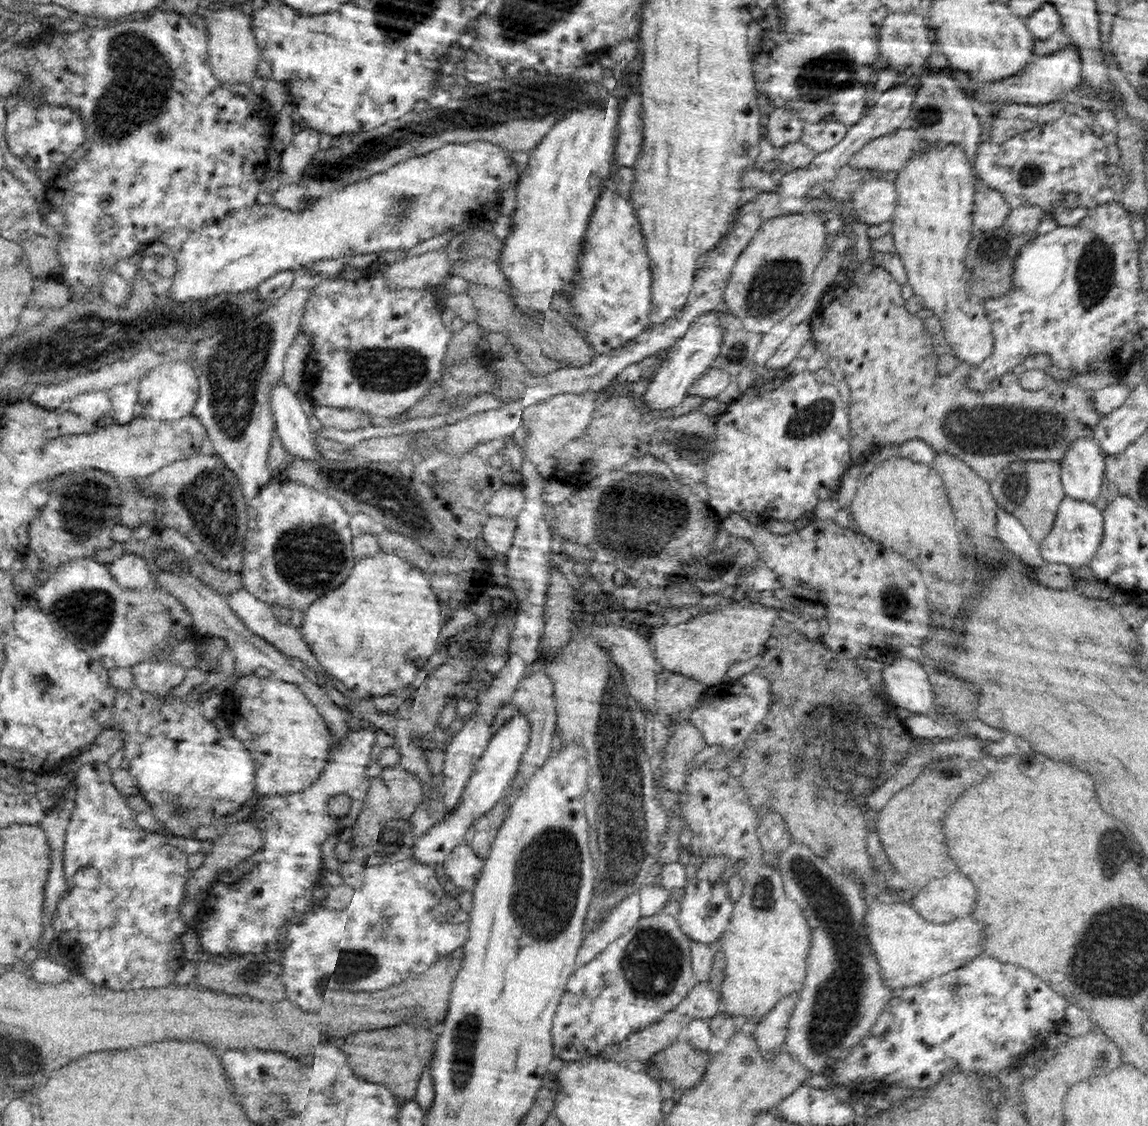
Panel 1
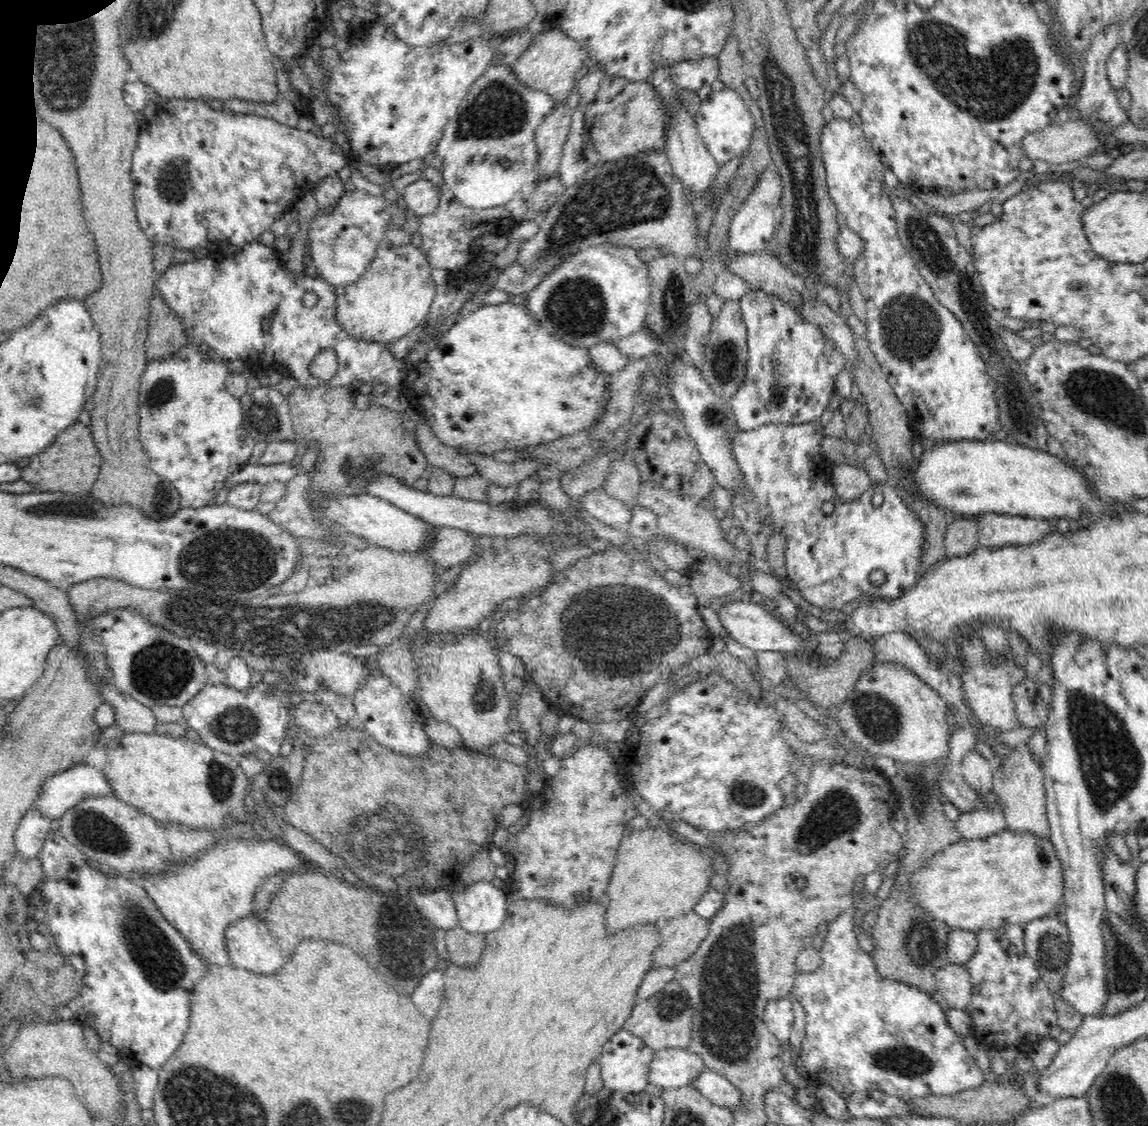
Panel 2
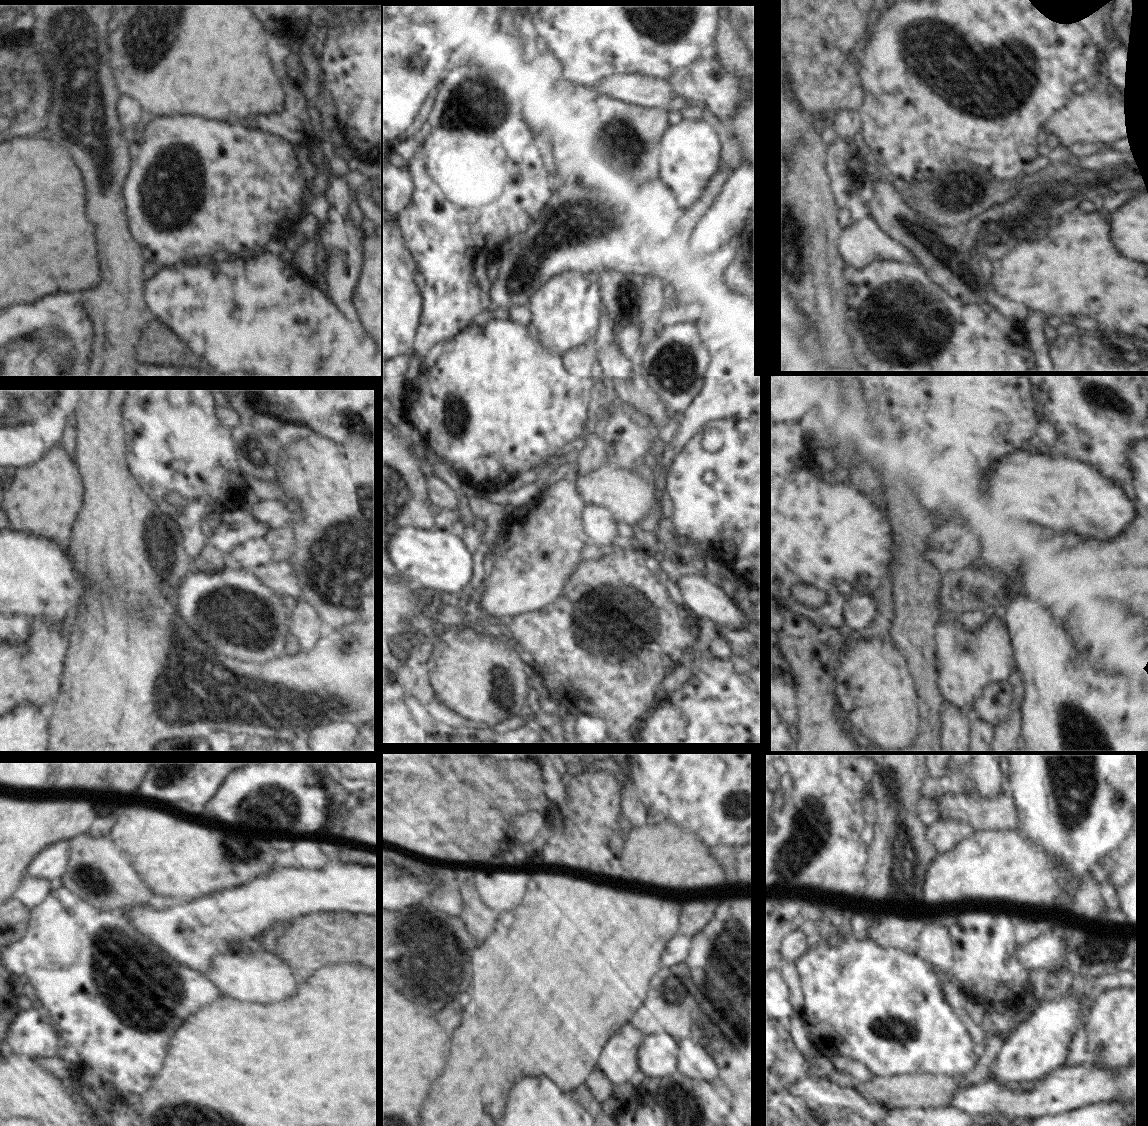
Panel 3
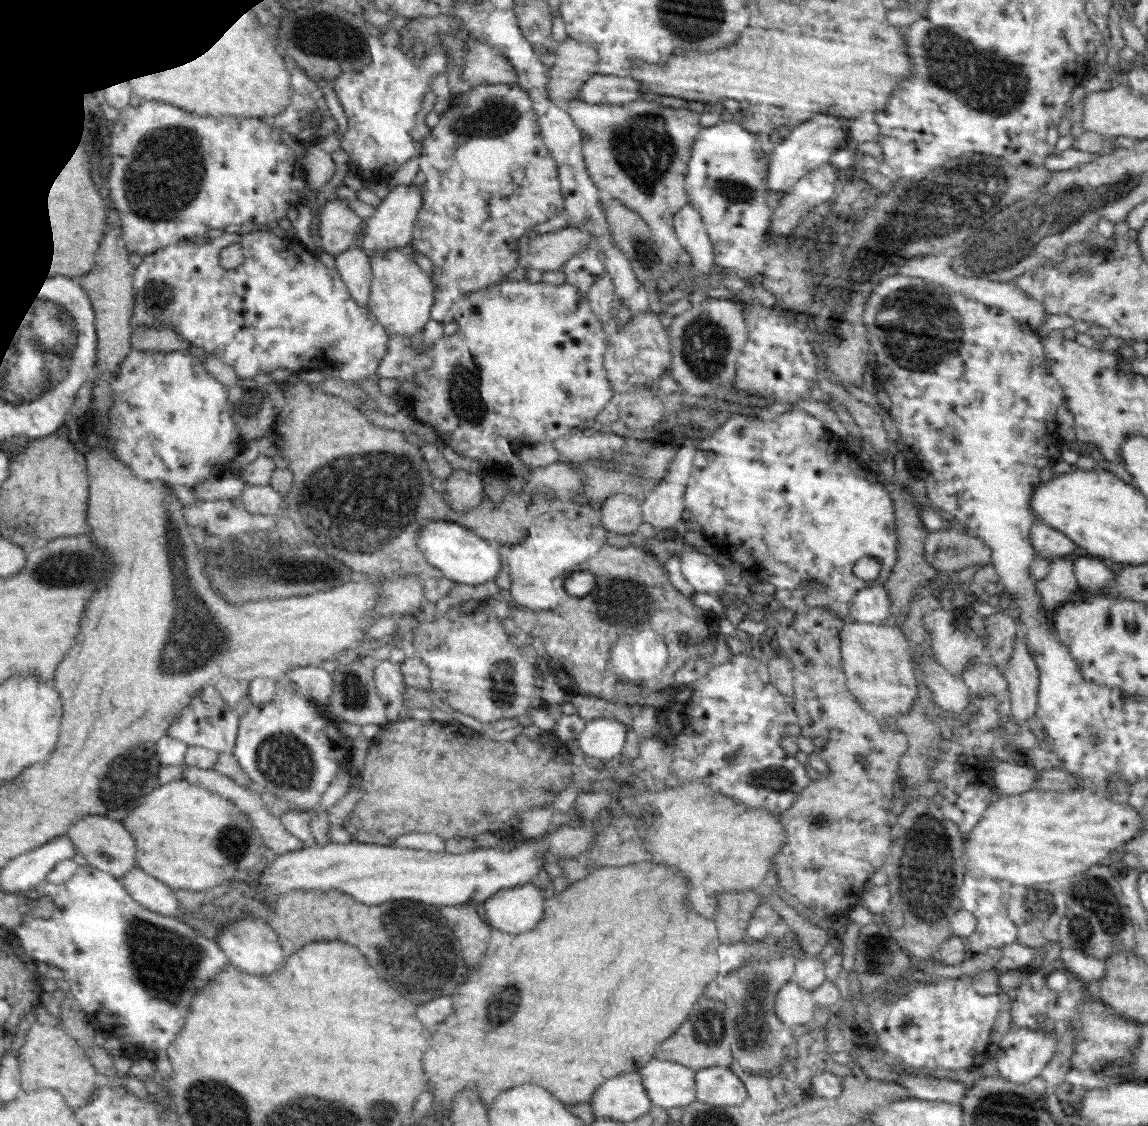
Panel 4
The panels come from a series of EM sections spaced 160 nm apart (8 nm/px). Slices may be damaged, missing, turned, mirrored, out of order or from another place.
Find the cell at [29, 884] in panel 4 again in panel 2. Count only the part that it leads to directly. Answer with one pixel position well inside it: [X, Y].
[61, 792]

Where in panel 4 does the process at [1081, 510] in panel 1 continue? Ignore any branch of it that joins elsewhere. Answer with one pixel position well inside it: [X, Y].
[625, 1097]

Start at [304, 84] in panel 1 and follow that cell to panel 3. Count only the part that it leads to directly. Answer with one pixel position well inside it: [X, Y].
[1074, 271]

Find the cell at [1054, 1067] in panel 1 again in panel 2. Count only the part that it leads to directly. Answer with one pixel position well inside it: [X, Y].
[44, 1049]

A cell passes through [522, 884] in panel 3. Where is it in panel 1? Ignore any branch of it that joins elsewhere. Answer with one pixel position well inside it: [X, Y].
[906, 684]

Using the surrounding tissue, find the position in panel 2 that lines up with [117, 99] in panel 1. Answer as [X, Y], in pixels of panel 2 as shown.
[962, 52]

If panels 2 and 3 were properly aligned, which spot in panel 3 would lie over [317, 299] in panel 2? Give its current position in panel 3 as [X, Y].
[322, 329]

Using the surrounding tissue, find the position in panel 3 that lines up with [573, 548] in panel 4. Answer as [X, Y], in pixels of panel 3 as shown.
[567, 573]

